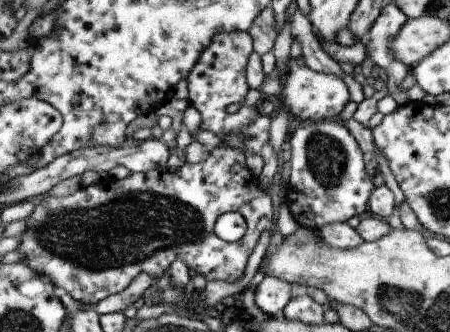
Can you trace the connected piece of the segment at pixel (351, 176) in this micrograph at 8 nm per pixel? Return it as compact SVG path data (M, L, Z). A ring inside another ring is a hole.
M337 119L322 120L319 122L309 121L309 123L303 123L298 129L296 129L295 133L293 133L293 137L290 143L292 145L292 173L291 181L287 187L287 203L290 206L290 209L293 211L298 224L313 230L319 230L325 225L331 223L348 223L349 219L353 219L355 216L363 216L365 211L369 210L369 201L371 201L372 196L376 191L375 181L371 179L371 175L369 175L369 171L367 171L367 165L365 165L365 155L363 155L364 152L362 145L358 139L355 138L355 135L350 131L349 126L347 126L342 121L338 121Z

